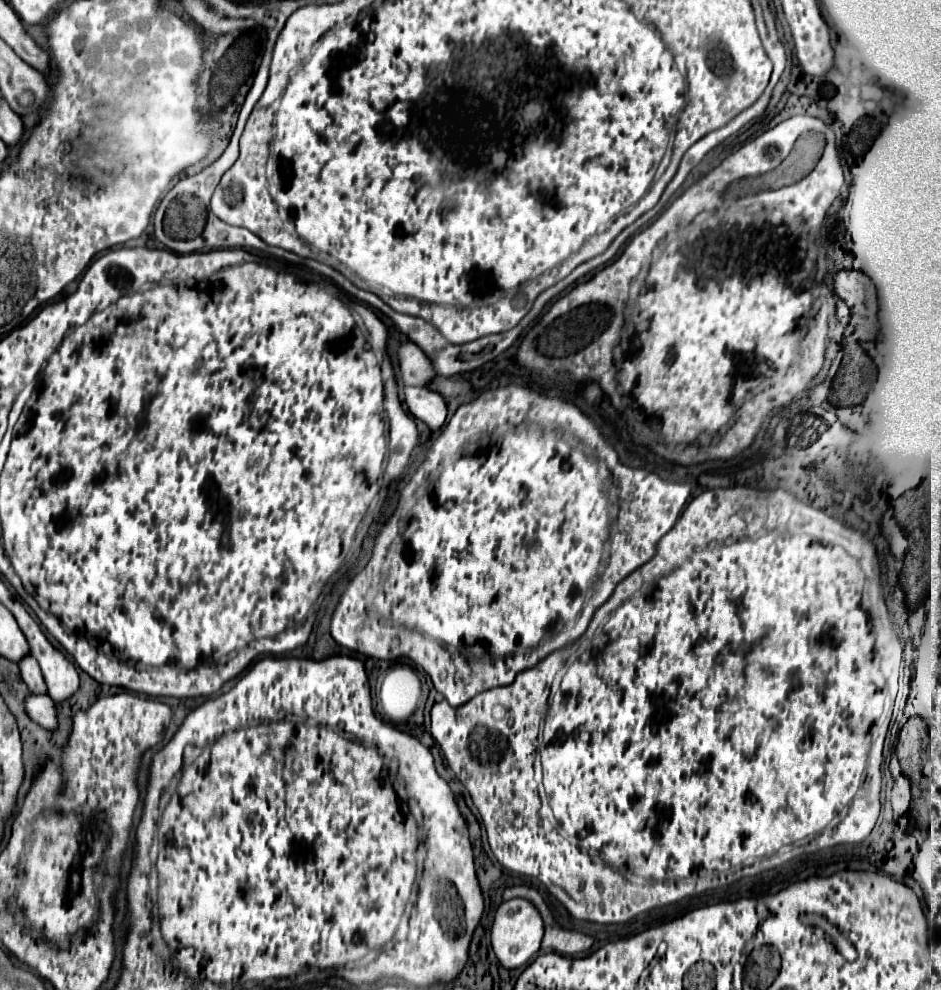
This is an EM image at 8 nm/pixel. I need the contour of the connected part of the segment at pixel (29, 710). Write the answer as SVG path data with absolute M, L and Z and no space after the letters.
M31 693L25 699L25 713L39 723L41 727L53 731L57 727L57 715L55 715L55 703L49 699L49 695L35 695Z

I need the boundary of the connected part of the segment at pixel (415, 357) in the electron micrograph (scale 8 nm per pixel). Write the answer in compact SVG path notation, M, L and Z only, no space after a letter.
M411 341L399 347L397 359L401 369L401 379L405 385L427 385L435 377L433 365L427 359L427 355Z

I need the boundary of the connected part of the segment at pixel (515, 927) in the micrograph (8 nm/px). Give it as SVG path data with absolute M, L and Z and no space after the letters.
M511 899L499 905L491 927L491 945L503 967L517 969L521 965L527 965L539 953L541 939L543 939L543 921L533 903L525 899Z

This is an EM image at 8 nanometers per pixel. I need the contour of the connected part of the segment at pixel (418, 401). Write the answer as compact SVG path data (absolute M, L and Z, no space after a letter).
M405 387L405 403L409 413L425 421L431 431L439 429L447 419L447 405L443 397L429 387Z

